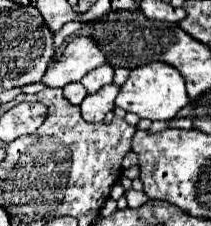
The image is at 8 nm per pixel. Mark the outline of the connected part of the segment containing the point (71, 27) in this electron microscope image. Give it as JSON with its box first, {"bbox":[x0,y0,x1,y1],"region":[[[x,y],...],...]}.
{"bbox":[53,21,86,51],"region":[[[72,21],[65,24],[61,30],[54,35],[53,38],[53,48],[55,51],[61,46],[62,41],[66,39],[66,37],[76,33],[78,29],[83,29],[86,26],[85,23]]]}

